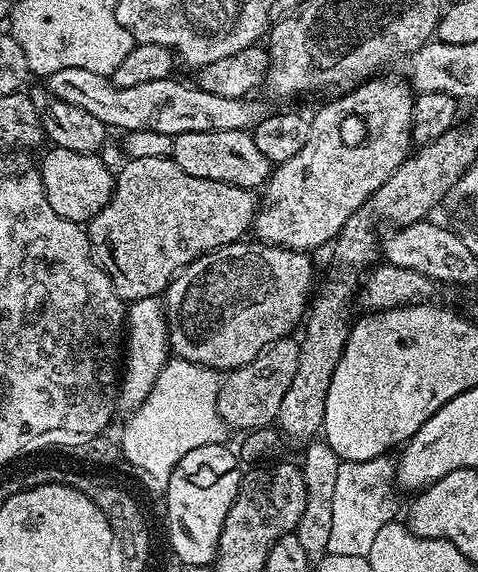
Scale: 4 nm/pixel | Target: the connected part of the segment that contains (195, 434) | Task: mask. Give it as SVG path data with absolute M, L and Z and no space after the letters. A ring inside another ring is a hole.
M172 355L162 367L150 395L146 395L137 409L131 410L132 418L120 433L120 449L138 472L145 473L144 485L150 492L167 493L174 467L194 447L223 445L229 440L230 430L218 415L221 380L217 370ZM204 433L208 434L204 437Z

